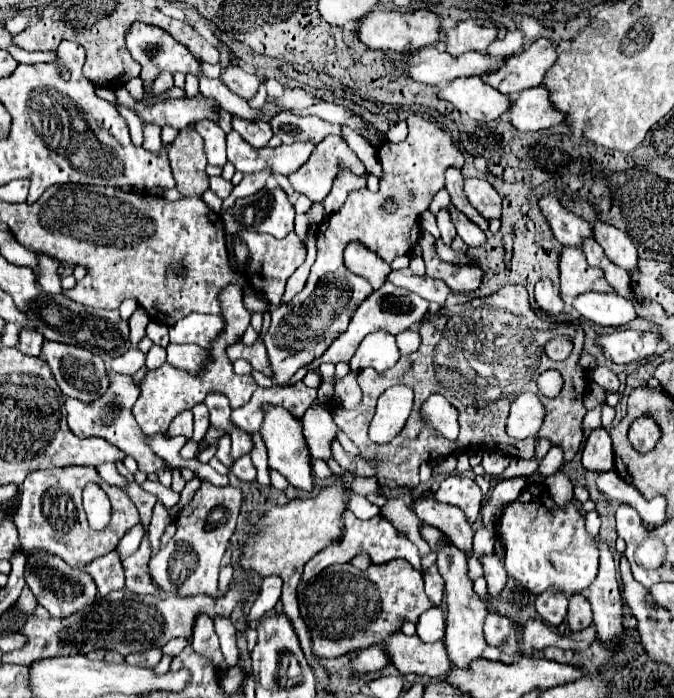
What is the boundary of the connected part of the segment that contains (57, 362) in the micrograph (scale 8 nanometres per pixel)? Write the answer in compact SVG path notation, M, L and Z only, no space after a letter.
M44 342L42 356L48 362L48 366L58 382L58 388L62 390L64 396L78 398L82 402L94 402L102 396L102 392L106 392L106 388L110 384L104 360L100 356L94 356L92 352L84 350L84 348L66 346L66 344L58 344L58 342Z

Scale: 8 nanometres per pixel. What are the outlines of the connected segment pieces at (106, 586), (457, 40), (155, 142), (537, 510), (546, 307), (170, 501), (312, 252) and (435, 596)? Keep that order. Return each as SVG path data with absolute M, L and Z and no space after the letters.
M110 552L110 556L102 556L94 560L94 564L86 566L86 572L94 576L94 582L98 584L98 592L106 596L112 590L122 590L124 580L122 580L122 562L116 552Z
M464 20L456 24L446 34L446 52L452 56L460 56L464 52L484 52L488 44L496 38L496 26L480 26L474 20Z
M144 124L144 126L142 126L142 132L144 136L142 146L144 146L146 150L154 150L154 152L158 152L158 148L162 146L162 128L156 126L156 124Z
M528 486L522 496L518 496L510 508L506 508L498 526L500 542L506 548L506 572L534 596L542 594L544 590L562 592L566 596L580 594L592 584L598 572L598 550L594 548L594 538L584 528L584 516L572 502L564 510L556 510L554 506L556 504L544 486Z
M540 280L534 288L534 298L536 298L536 304L538 308L548 314L548 316L558 316L562 312L562 298L560 294L554 290L552 282L550 280Z
M147 479L142 486L146 488L146 492L156 494L156 496L158 496L158 500L162 502L166 508L172 508L179 502L180 494L165 487L159 481L153 482Z
M308 232L308 240L306 240L306 248L308 248L308 254L306 254L306 260L304 264L300 264L294 274L288 278L286 282L286 292L282 296L282 302L290 302L306 284L306 278L308 278L308 272L316 260L316 236L314 232Z
M432 566L428 572L424 572L424 582L426 582L426 594L434 604L440 604L442 600L442 580L438 576L438 566Z

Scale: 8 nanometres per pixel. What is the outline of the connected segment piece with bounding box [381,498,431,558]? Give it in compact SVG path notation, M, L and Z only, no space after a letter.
M390 498L381 508L381 514L383 517L386 517L395 528L405 533L407 538L417 546L419 555L422 558L430 552L431 548L421 537L419 532L420 521L407 504L408 501L401 498Z

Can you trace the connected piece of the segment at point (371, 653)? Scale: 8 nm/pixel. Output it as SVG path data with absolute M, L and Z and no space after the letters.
M370 646L358 652L358 656L352 658L352 674L370 674L378 672L386 666L386 656L382 656L382 650Z

